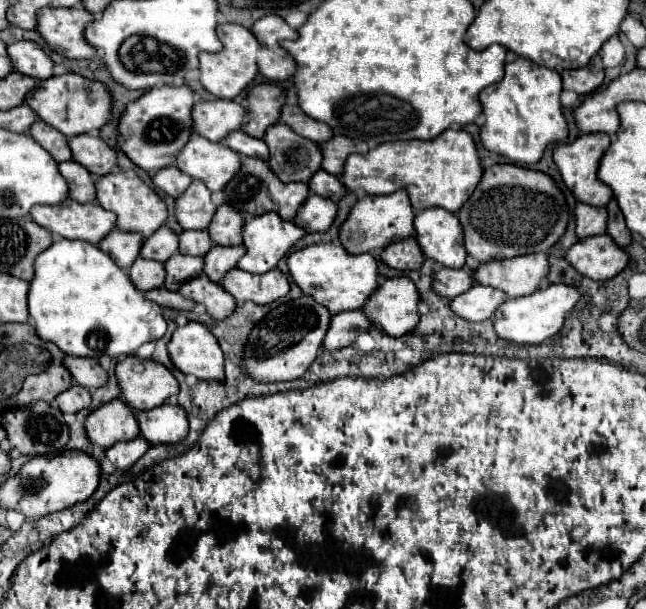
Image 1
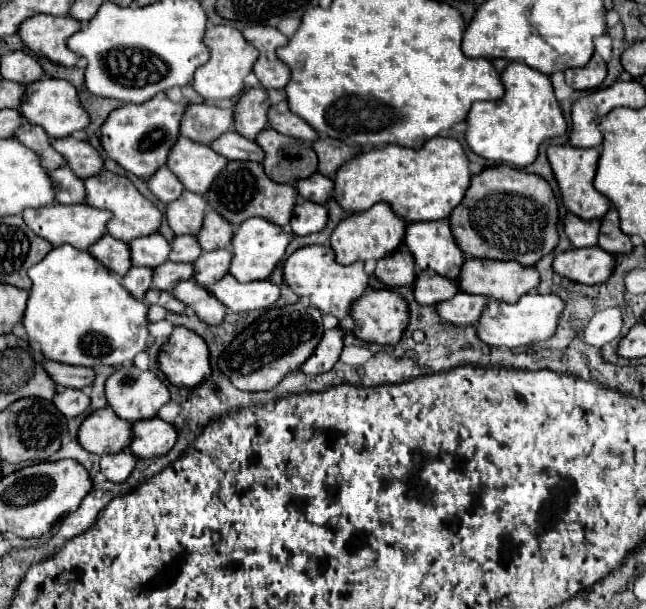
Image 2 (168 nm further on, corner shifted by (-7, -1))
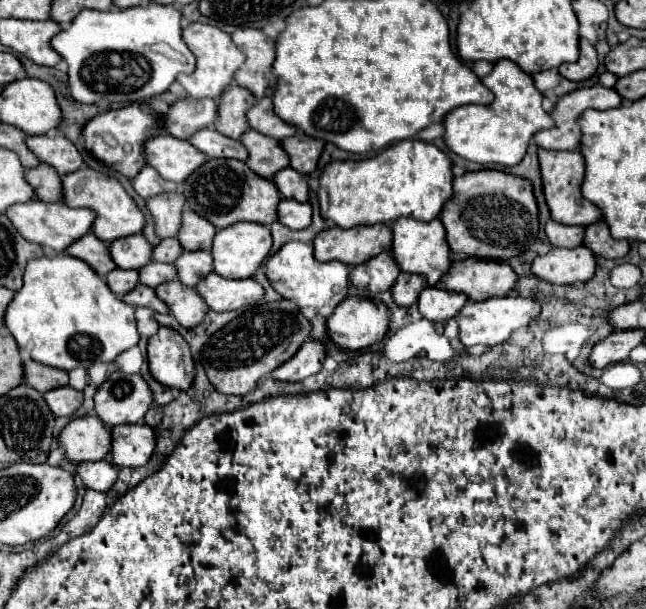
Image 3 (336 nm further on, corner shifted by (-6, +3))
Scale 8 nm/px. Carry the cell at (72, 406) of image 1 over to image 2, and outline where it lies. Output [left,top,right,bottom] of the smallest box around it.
[52,388,90,416]

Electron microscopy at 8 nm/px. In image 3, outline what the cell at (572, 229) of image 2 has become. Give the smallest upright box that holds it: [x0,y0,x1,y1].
[545,220,583,248]

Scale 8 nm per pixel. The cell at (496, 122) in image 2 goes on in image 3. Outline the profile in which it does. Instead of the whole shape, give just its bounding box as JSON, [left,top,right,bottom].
[443,60,553,166]

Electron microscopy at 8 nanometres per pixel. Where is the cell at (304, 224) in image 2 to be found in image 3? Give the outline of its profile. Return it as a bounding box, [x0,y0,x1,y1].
[277,198,311,230]

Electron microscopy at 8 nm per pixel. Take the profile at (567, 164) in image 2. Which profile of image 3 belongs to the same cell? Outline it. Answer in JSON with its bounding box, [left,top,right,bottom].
[539,150,601,226]

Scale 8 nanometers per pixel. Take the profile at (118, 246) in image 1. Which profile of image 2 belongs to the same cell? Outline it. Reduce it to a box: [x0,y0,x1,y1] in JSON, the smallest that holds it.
[88,234,132,276]

